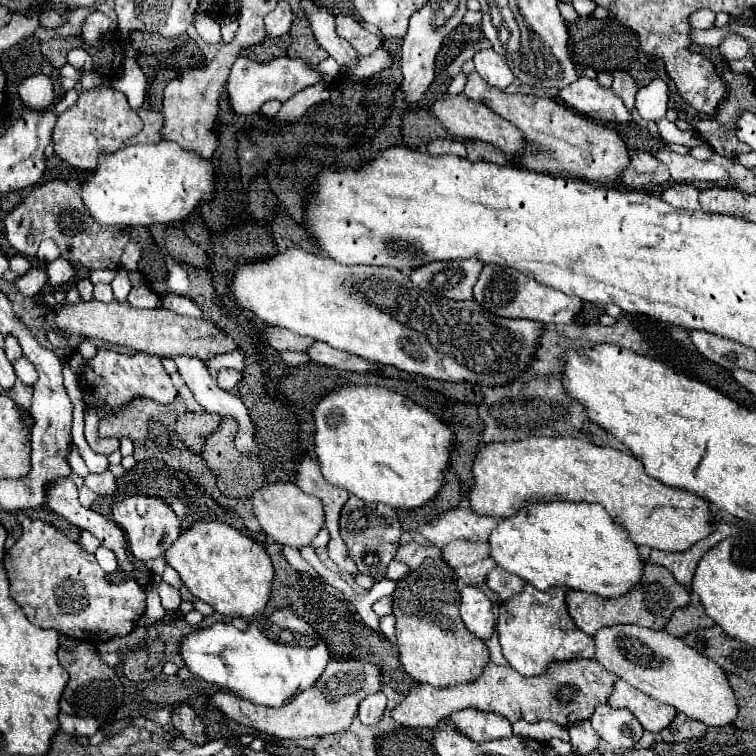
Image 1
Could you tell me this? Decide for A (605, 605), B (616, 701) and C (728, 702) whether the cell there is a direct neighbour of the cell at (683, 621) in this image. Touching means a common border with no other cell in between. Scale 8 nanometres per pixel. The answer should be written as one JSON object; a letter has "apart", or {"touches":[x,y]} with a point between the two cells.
{"A":{"touches":[673,614]},"B":"apart","C":{"touches":[673,634]}}

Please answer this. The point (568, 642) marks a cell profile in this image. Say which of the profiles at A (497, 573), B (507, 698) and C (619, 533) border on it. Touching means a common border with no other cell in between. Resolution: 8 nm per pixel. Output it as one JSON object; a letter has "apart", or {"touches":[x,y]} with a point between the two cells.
{"A":{"touches":[514,594]},"B":{"touches":[547,668]},"C":{"touches":[545,590]}}

